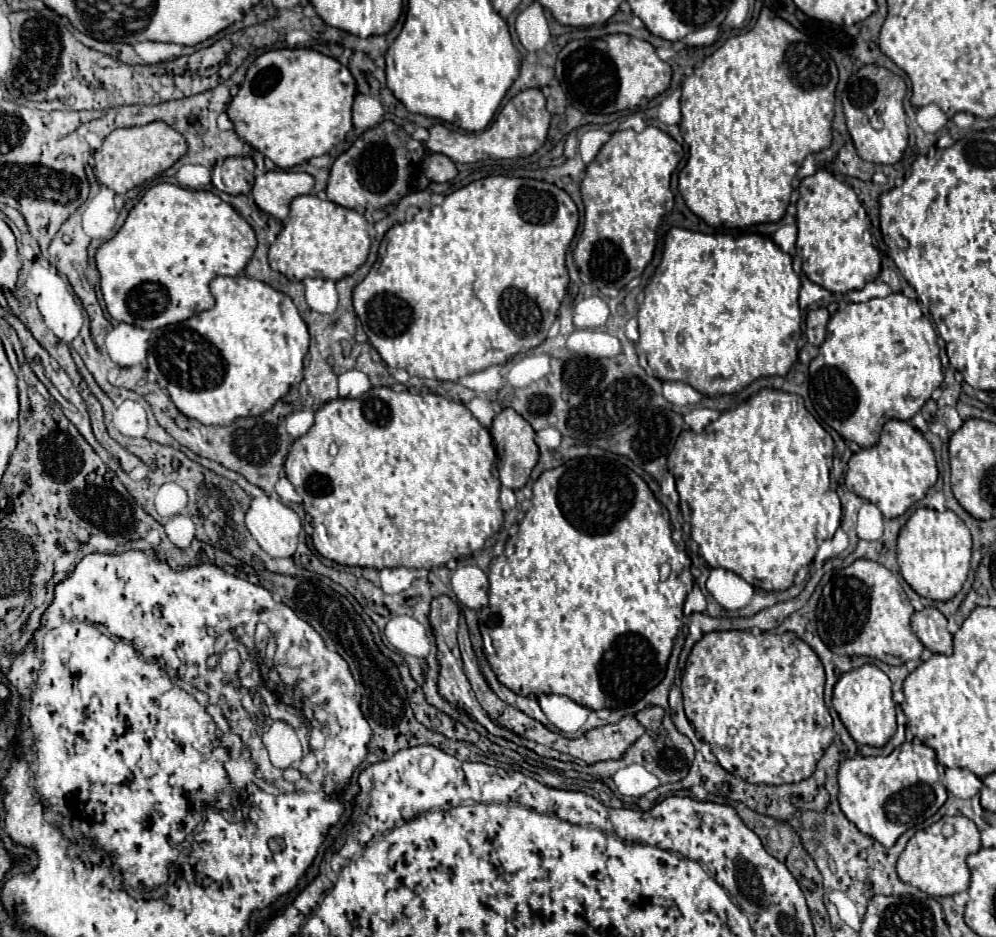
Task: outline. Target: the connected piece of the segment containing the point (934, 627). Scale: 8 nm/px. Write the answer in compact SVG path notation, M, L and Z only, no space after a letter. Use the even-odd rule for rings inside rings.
M923 608L911 616L917 638L933 654L953 654L953 636L947 630L947 618L937 608Z

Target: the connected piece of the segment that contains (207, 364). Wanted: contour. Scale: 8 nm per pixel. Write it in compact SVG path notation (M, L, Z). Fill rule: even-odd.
M217 276L213 282L211 282L211 292L213 292L213 298L215 298L215 306L211 310L205 310L185 322L179 322L179 324L171 324L171 326L165 326L165 328L159 328L155 332L151 332L151 338L149 338L149 370L155 372L159 376L159 386L165 388L173 400L173 404L187 416L187 418L193 418L193 420L199 420L201 424L213 424L213 426L229 426L233 424L233 420L237 418L245 418L245 416L259 416L263 412L267 412L269 408L273 408L273 404L283 398L291 386L299 384L301 378L303 378L303 358L307 354L307 348L309 348L309 332L307 332L307 326L305 322L301 320L293 300L277 290L273 290L271 286L259 282L259 280L253 280L253 278L247 278L247 276Z

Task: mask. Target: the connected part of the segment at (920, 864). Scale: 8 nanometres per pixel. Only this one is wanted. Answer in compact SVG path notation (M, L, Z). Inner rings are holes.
M944 816L937 824L915 832L915 836L907 842L897 860L897 876L901 882L911 884L933 898L953 896L969 888L969 868L965 864L965 858L979 848L979 830L973 820L965 816Z

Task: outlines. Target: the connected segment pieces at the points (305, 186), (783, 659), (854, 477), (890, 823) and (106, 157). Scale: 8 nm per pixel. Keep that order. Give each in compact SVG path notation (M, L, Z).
M273 170L254 179L253 198L255 204L277 220L285 220L289 214L289 204L293 198L309 194L313 190L313 176L305 172Z
M711 632L693 646L681 684L685 714L729 774L745 782L775 786L801 782L815 772L819 758L835 736L833 720L823 702L825 670L817 660L817 654L793 632Z
M889 420L883 426L879 444L853 454L847 466L849 470L845 474L845 486L859 498L873 502L885 518L905 514L937 482L937 464L929 442L917 428L901 420Z
M905 742L889 756L855 756L841 762L839 768L839 804L843 814L867 836L875 838L883 846L893 846L897 838L909 828L931 818L947 800L941 786L941 802L937 798L939 772L935 750L919 744Z
M149 122L145 126L119 128L113 130L105 140L99 152L95 152L95 176L97 180L113 190L115 194L123 194L147 180L153 180L157 174L171 168L185 154L185 138L177 134L165 122Z

